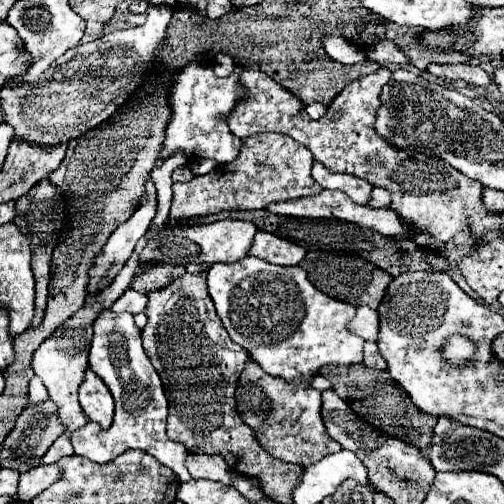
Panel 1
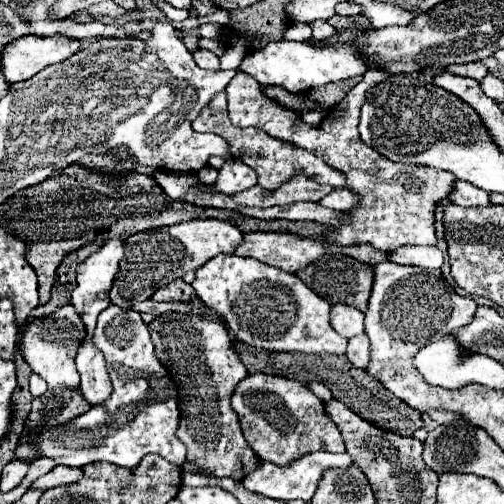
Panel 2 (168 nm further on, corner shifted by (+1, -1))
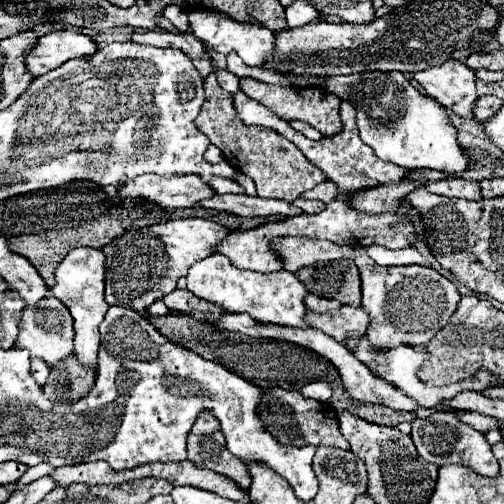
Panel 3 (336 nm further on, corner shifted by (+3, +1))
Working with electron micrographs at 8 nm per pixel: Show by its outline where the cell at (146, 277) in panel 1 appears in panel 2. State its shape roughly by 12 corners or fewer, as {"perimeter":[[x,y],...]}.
{"perimeter":[[173,280],[157,288],[155,302],[181,302],[195,296],[191,284]]}

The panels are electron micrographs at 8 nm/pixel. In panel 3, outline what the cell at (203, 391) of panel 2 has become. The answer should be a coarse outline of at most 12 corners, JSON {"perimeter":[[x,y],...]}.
{"perimeter":[[209,412],[189,432],[187,460],[235,480],[245,490],[245,464],[227,450]]}

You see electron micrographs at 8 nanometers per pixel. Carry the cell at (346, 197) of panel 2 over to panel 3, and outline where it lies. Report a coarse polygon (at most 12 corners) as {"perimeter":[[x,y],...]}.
{"perimeter":[[295,200],[305,214],[319,214],[325,208],[317,200]]}

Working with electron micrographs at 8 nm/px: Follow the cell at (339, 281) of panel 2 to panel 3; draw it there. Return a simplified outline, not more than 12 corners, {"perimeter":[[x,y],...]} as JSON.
{"perimeter":[[351,260],[319,262],[297,278],[311,294],[361,306]]}

